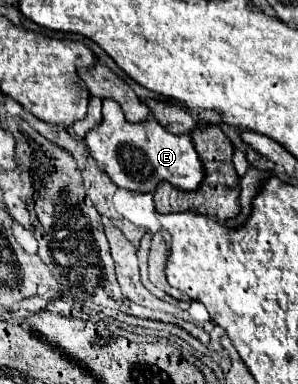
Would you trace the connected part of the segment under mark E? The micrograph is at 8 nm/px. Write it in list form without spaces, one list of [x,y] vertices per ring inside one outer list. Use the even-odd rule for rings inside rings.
[[[112,99],[102,101],[102,121],[86,133],[84,145],[110,181],[122,189],[152,193],[160,181],[168,181],[182,191],[194,191],[202,181],[202,163],[190,135],[168,133],[156,119],[130,123]]]

